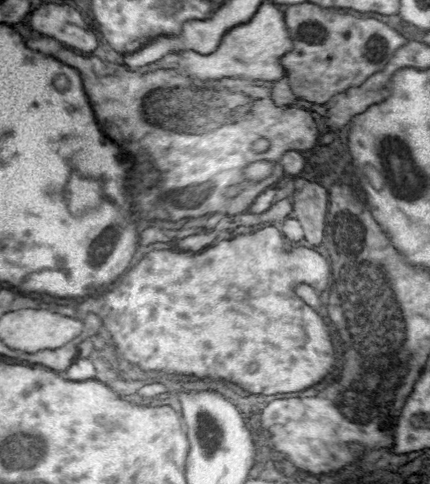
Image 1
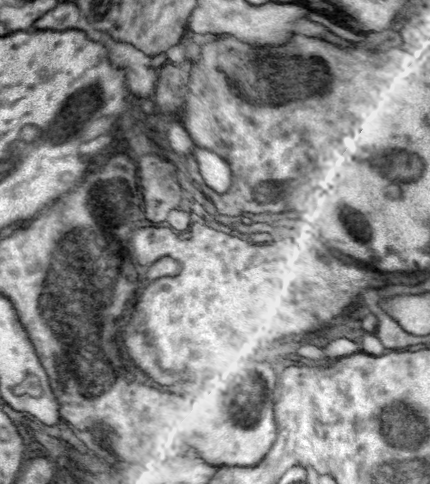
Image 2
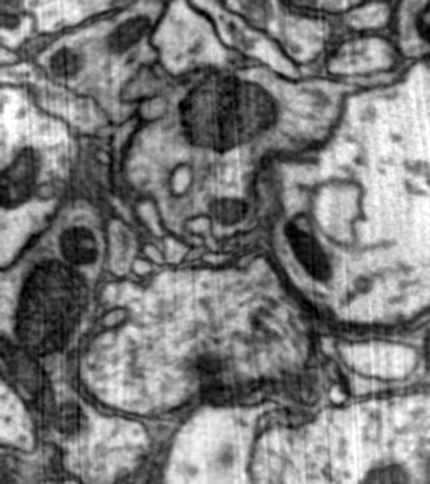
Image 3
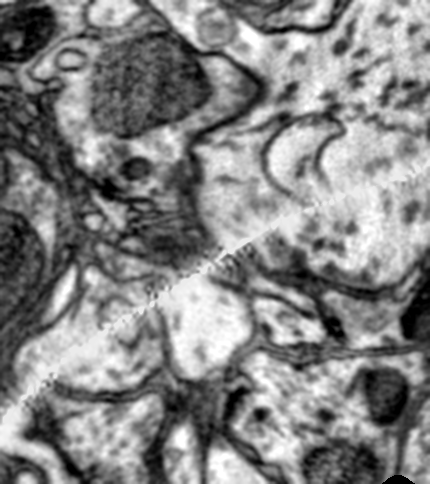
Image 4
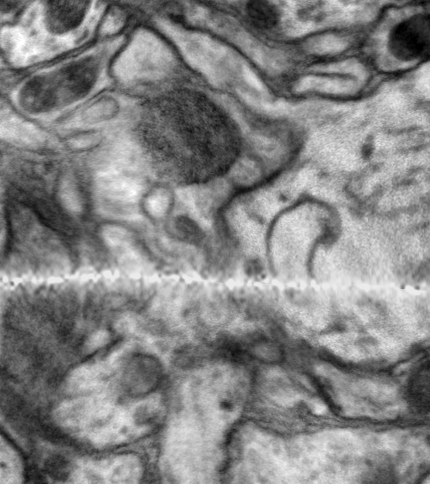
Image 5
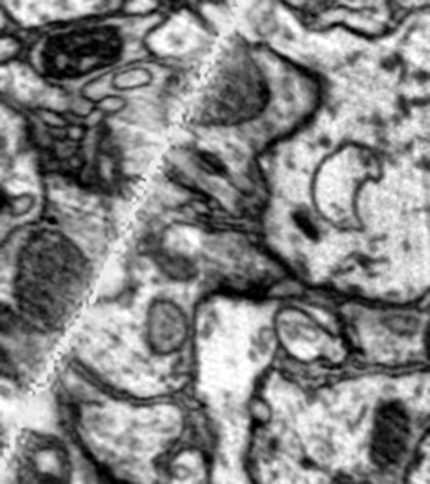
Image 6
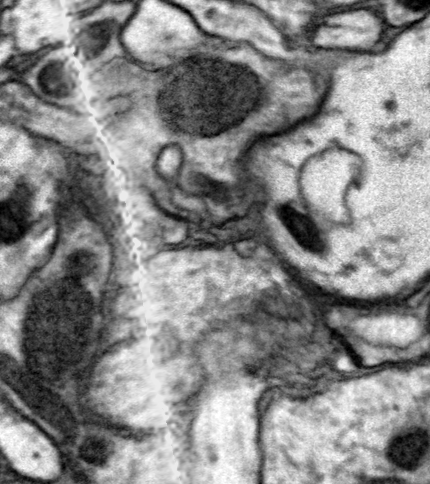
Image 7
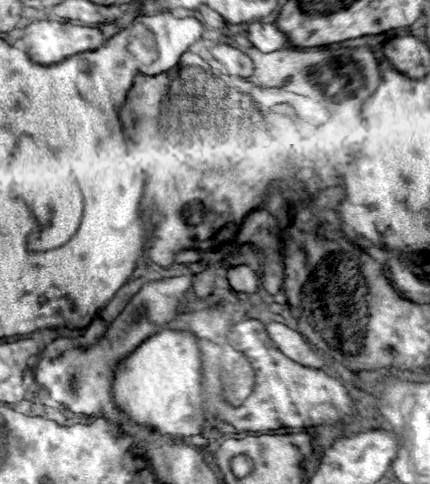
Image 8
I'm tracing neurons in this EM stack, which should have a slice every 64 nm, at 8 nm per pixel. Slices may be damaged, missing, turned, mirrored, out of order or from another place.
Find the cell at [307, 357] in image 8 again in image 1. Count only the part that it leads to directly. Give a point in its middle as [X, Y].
[312, 297]

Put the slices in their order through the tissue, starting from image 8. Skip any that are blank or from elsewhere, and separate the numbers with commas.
8, 4, 6, 5, 7, 3, 1, 2

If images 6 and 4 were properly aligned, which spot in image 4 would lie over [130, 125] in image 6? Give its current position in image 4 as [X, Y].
[80, 113]

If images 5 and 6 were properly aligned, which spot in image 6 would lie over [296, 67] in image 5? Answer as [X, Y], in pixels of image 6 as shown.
[326, 1]

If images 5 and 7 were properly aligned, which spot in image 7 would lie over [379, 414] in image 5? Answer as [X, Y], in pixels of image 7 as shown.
[402, 356]

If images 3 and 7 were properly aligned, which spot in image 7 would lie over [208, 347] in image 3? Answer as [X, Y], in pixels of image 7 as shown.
[216, 330]

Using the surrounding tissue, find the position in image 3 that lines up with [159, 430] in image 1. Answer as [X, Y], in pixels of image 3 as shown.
[281, 452]

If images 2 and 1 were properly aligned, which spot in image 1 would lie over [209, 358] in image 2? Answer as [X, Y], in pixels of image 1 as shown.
[242, 373]

